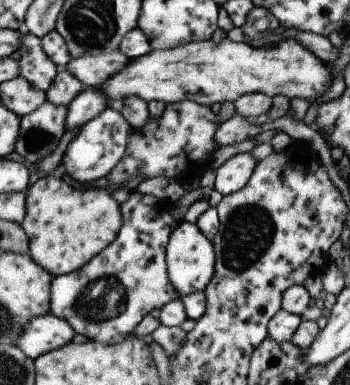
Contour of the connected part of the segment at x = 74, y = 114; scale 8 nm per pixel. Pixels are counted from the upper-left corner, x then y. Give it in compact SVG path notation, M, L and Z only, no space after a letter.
M87 87L67 105L67 115L65 115L65 131L70 131L75 127L81 127L88 123L93 117L97 117L108 103L101 91Z

